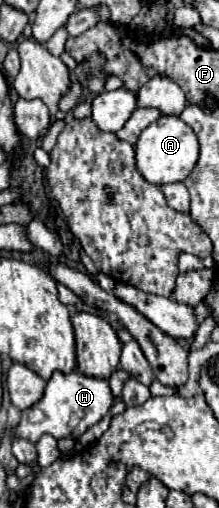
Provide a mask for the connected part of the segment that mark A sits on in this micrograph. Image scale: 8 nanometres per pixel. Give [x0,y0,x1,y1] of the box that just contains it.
[135,115,199,185]

